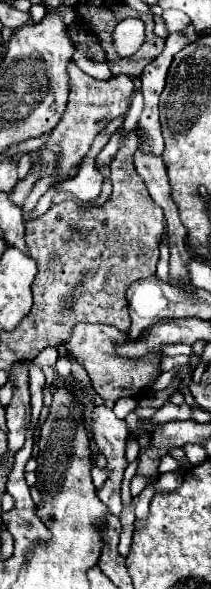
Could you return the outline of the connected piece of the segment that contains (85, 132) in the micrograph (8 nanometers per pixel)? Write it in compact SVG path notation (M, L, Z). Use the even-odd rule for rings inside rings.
M74 62L72 66L68 66L70 72L70 100L68 100L68 108L62 116L62 120L58 122L58 126L52 130L50 140L38 150L36 158L34 158L34 168L38 170L38 176L48 176L54 174L56 170L62 170L66 178L74 176L74 166L88 154L92 140L96 138L98 132L102 132L110 120L114 120L116 116L122 116L128 112L130 102L132 102L132 94L134 94L134 78L120 74L120 76L112 76L110 80L96 80L88 74L84 74Z

